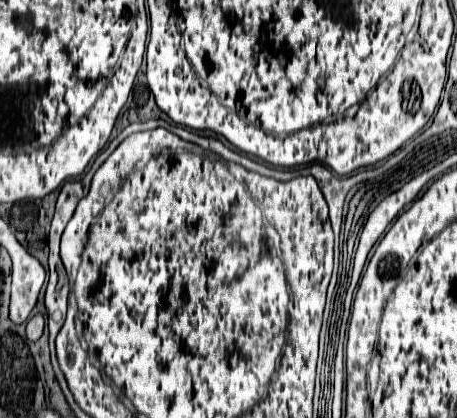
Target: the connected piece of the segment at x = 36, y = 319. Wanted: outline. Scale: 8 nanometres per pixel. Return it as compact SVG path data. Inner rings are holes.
M38 313L38 315L34 315L34 317L28 321L26 337L28 337L30 341L36 341L36 339L40 339L42 331L44 331L44 315Z

